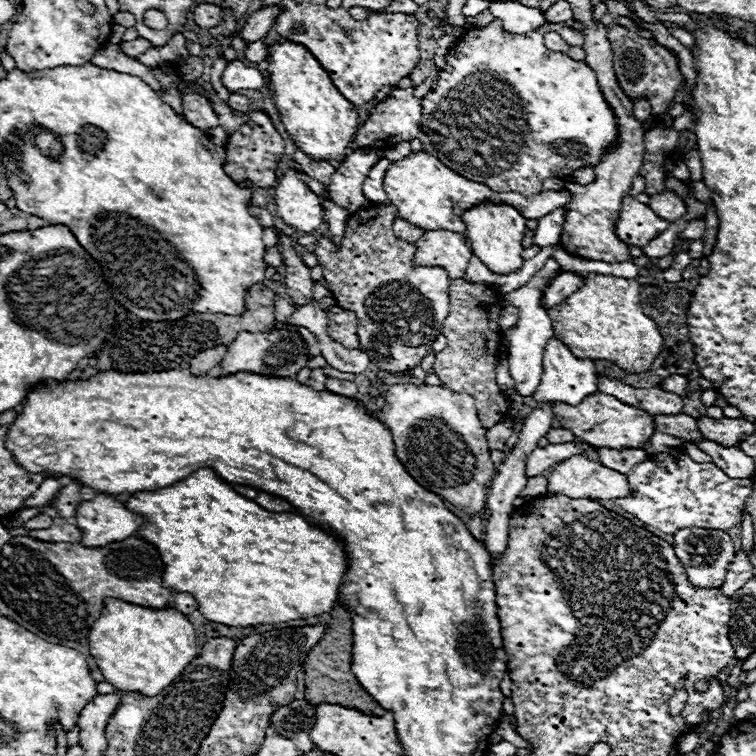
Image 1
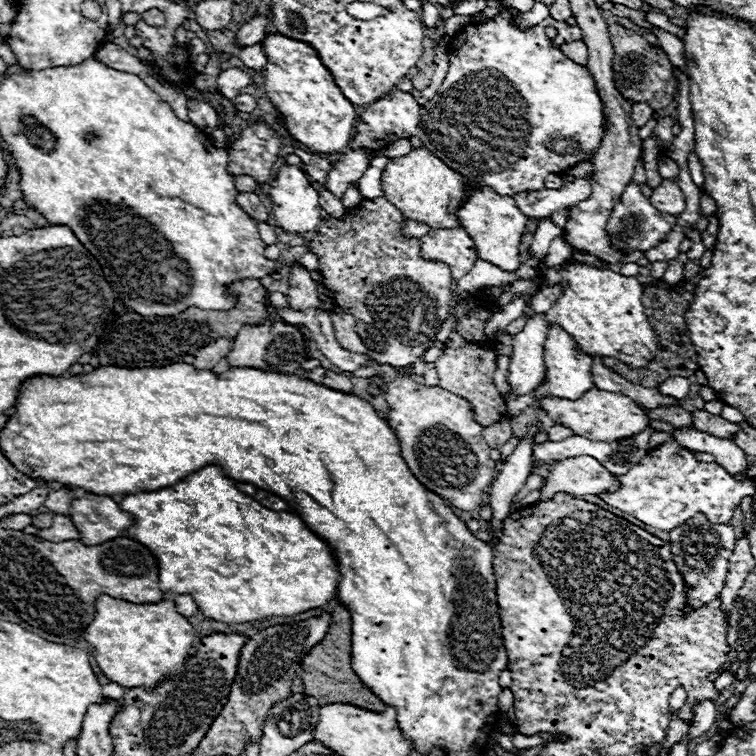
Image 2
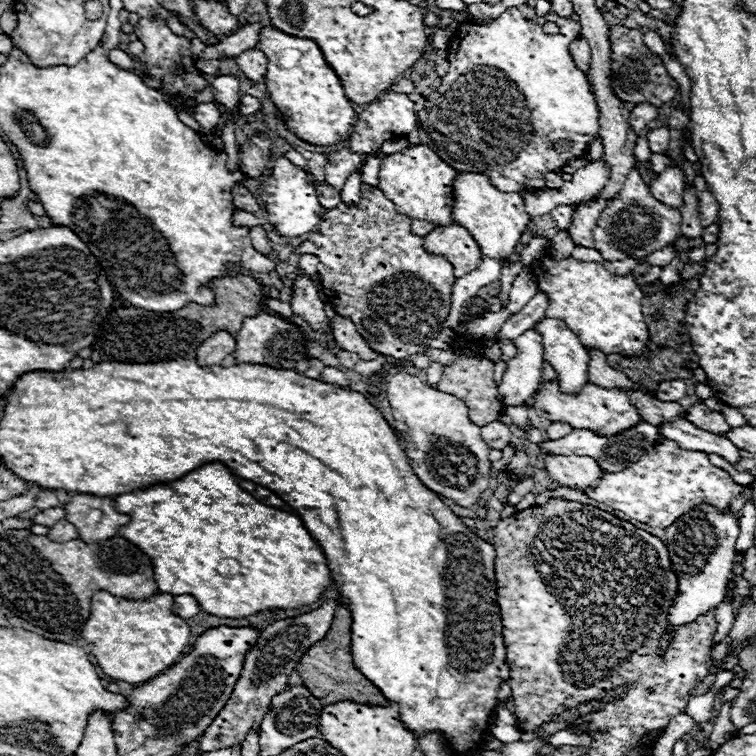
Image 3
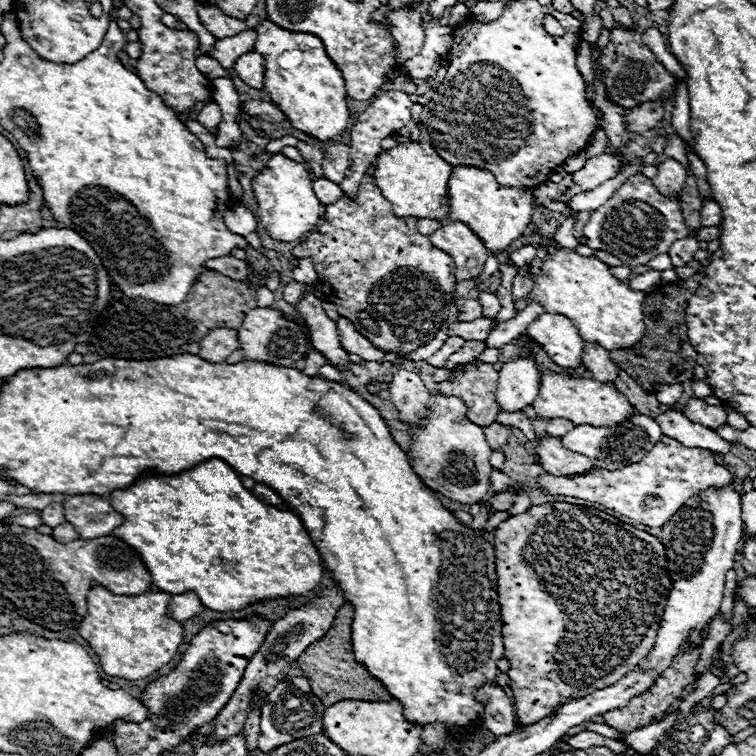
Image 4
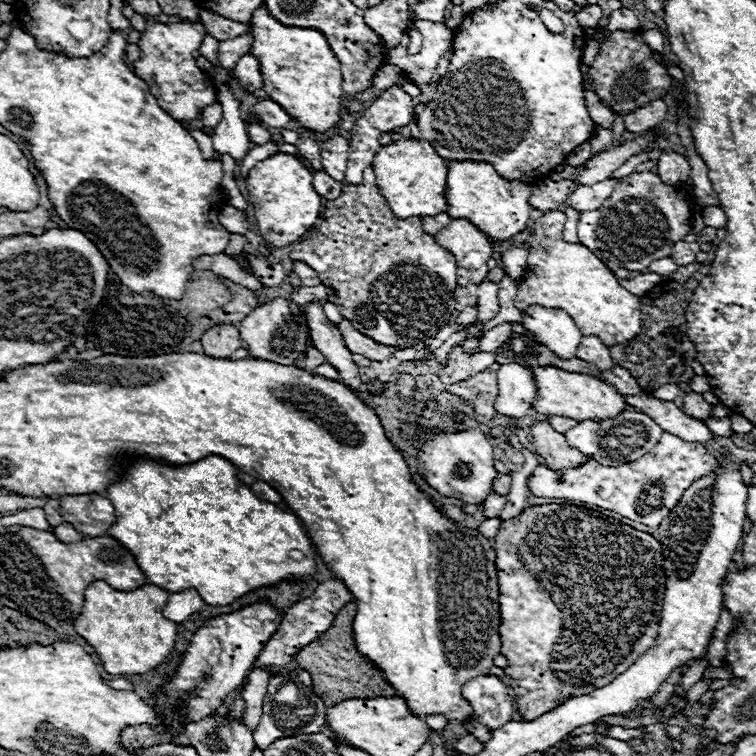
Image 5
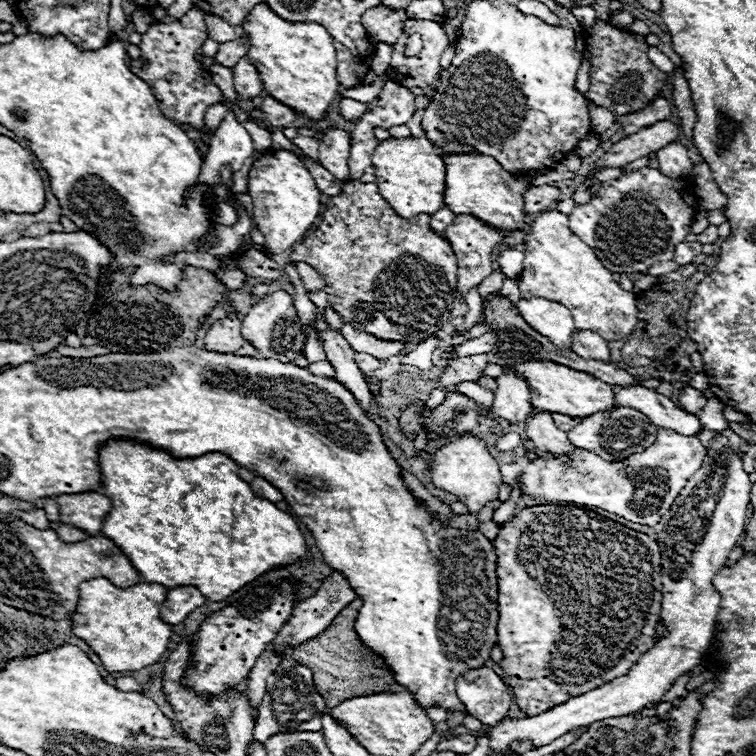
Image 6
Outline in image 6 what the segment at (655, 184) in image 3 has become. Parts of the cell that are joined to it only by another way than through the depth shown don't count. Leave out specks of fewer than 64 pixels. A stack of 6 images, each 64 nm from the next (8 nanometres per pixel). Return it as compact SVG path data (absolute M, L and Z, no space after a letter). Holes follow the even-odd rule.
M670 142L658 152L660 170L670 178L688 178L692 174L692 160L688 156L688 148L682 142Z

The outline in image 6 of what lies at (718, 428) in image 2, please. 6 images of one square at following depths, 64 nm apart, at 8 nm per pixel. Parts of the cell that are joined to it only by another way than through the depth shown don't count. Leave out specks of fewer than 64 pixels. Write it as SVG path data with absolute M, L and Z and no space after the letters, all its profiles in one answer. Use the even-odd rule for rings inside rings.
M684 386L680 392L678 392L678 400L680 400L680 404L682 404L682 408L686 410L686 412L690 412L690 414L694 414L696 410L700 410L704 404L706 404L706 396L704 396L704 392L702 390L696 390L696 388L692 388L692 386Z

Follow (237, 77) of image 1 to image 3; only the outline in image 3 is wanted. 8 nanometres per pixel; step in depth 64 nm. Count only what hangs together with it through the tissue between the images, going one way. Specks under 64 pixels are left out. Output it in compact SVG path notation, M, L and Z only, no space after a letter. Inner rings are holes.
M218 76L212 80L214 100L224 108L224 112L236 112L238 110L238 102L240 102L238 84L240 82L234 76Z

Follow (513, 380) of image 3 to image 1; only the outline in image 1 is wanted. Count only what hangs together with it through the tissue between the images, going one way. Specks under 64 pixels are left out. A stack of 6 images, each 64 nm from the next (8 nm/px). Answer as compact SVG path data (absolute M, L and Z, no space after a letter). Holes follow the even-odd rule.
M548 258L548 262L540 268L540 272L536 276L532 276L524 288L508 292L508 294L500 294L502 304L512 304L512 306L518 306L518 310L520 310L518 324L514 328L506 330L506 340L510 340L510 352L508 352L510 376L514 380L514 390L520 396L532 396L532 392L538 388L542 372L544 372L542 354L544 354L546 342L552 338L554 330L552 330L552 322L550 322L546 310L540 306L540 298L558 272L560 272L560 264L554 258Z

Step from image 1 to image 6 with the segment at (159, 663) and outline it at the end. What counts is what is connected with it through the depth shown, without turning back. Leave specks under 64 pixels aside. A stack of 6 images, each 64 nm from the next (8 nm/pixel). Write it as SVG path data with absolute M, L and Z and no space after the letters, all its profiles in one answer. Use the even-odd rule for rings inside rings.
M92 578L80 584L80 602L72 614L72 632L82 638L102 660L108 672L140 670L162 658L168 650L172 626L160 620L160 606L166 588L140 582L130 588L116 588L108 578Z

